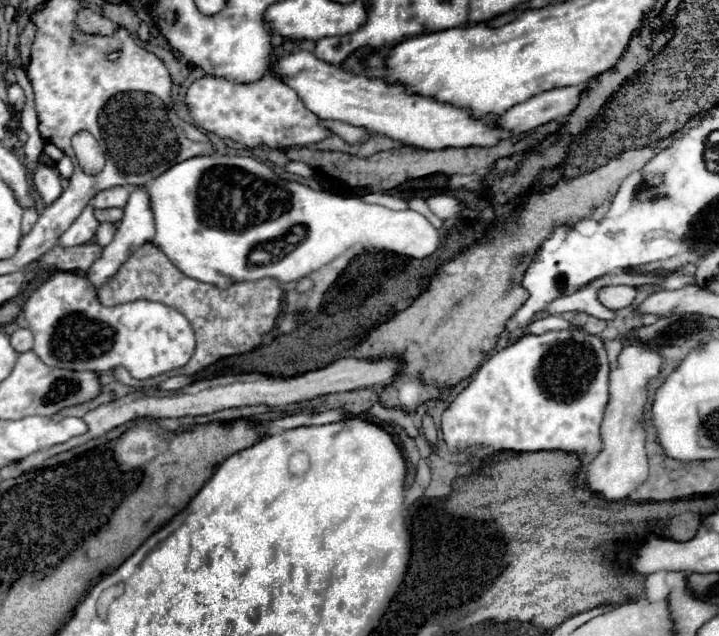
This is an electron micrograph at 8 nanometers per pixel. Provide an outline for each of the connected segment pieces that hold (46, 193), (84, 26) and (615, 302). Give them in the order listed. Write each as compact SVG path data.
M39 165L33 179L35 179L35 187L41 193L45 205L51 205L63 191L61 189L61 175L47 165Z
M85 7L81 13L79 13L79 27L81 31L93 31L93 33L103 33L103 35L109 35L117 29L117 25L111 21L111 19L105 19L101 17L95 7Z
M601 287L597 297L609 309L623 309L633 303L637 295L635 287Z

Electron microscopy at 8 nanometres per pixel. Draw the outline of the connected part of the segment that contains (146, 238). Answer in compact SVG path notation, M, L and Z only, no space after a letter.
M133 187L131 189L131 197L123 209L123 219L119 221L119 227L117 227L117 235L113 239L113 243L109 243L107 247L103 247L103 255L101 259L97 259L93 263L93 267L87 271L87 279L99 289L103 283L107 283L115 273L117 269L121 267L123 261L127 261L127 257L137 249L141 247L143 243L149 243L153 241L155 237L155 219L153 219L153 209L151 209L151 197L149 197L149 189L147 187Z

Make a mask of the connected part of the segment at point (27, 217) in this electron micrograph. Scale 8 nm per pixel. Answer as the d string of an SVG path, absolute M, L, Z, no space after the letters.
M27 207L27 209L25 209L25 213L23 213L23 223L21 223L23 233L29 233L29 231L31 231L31 227L33 227L35 221L37 221L37 217L39 217L37 209L33 209L33 207Z

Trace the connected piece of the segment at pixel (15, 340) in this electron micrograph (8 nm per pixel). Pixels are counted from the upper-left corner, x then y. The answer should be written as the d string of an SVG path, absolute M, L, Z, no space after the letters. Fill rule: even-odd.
M17 329L15 333L9 335L9 341L13 345L15 351L23 353L23 351L29 351L33 347L33 335L29 329Z

